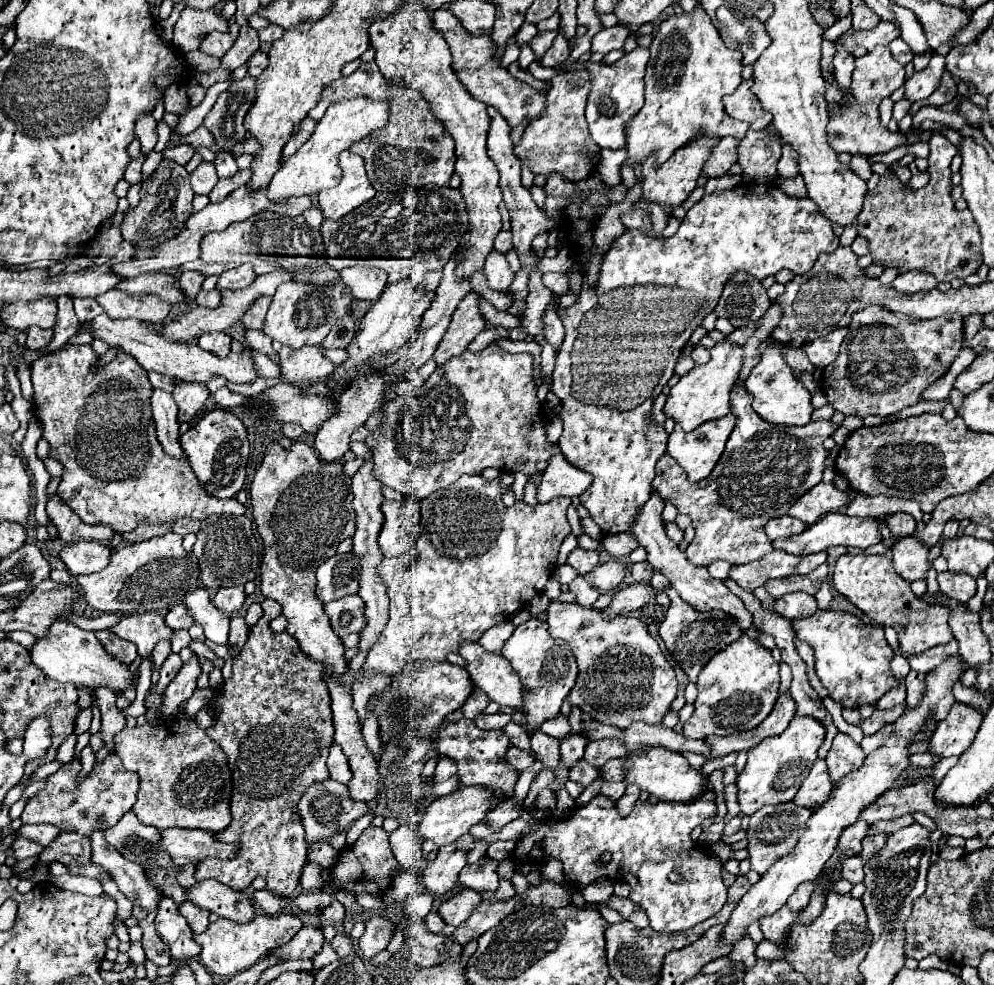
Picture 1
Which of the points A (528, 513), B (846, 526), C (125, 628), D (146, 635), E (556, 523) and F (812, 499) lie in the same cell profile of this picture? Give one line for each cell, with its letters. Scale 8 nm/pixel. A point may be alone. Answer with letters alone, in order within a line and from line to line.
A E
B
C D
F

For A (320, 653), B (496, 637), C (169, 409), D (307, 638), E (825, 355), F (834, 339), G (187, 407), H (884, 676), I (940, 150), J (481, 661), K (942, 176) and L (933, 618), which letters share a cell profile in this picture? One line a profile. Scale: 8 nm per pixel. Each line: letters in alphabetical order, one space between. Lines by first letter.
A D
B
C
E F
G
H
I K
J
L

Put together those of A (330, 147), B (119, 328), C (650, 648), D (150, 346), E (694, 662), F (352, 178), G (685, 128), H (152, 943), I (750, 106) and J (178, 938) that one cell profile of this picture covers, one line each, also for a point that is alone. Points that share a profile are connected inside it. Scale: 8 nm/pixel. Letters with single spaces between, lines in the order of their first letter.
A
B D
C
E
F
G
H
I
J

